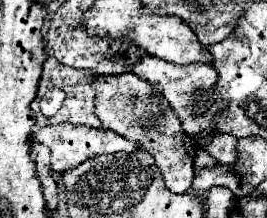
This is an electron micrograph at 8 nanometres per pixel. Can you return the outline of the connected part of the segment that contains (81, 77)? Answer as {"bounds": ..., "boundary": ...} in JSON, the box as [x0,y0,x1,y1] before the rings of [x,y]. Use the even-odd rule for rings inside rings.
{"bounds":[31,56,101,128],"boundary":[[[49,56],[49,58],[45,60],[45,66],[43,66],[43,76],[41,76],[41,82],[39,82],[37,98],[35,98],[35,102],[31,104],[31,108],[33,108],[33,112],[35,112],[37,126],[43,128],[43,126],[57,126],[57,124],[67,122],[67,124],[73,124],[73,126],[101,128],[101,120],[95,116],[95,110],[93,110],[93,100],[95,100],[93,96],[95,96],[95,90],[93,90],[93,86],[89,84],[89,74],[87,74],[87,70],[75,70],[75,68],[63,66],[63,64],[59,64],[53,56]],[[51,88],[61,88],[61,90],[65,90],[67,98],[61,110],[59,110],[55,116],[47,118],[47,116],[43,116],[41,110],[39,110],[39,100],[41,100],[41,98],[45,96],[45,92],[51,90]]]}

